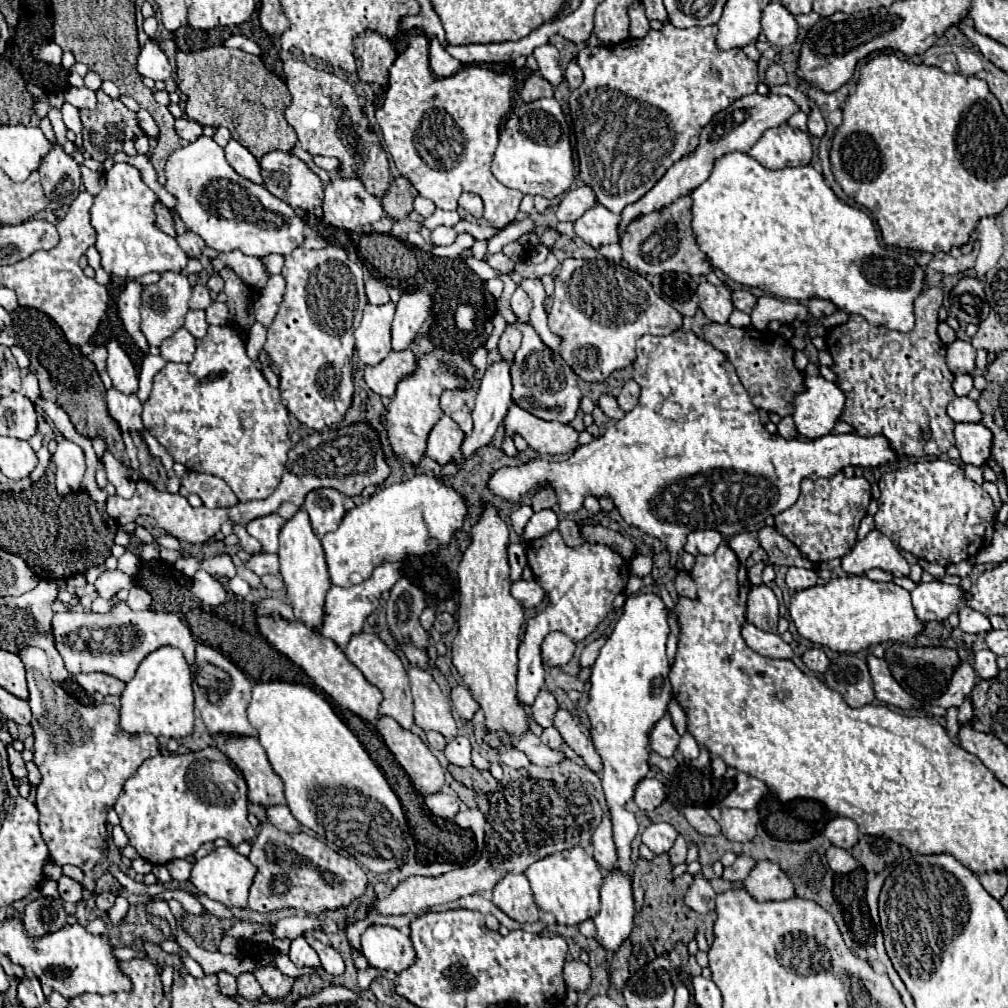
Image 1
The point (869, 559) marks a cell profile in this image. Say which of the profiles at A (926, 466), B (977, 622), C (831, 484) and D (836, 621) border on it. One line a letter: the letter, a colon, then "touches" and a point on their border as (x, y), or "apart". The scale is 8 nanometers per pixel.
A: touches (888, 537)
B: apart
C: touches (851, 549)
D: touches (855, 575)

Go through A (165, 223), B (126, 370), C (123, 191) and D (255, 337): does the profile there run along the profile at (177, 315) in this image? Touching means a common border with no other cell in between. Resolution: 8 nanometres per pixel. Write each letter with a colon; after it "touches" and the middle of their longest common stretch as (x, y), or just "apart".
A: apart
B: apart
C: touches (171, 270)
D: apart

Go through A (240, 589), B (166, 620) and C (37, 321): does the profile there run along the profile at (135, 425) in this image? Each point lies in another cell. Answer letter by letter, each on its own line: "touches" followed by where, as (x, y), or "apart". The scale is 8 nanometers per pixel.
A: apart
B: apart
C: touches (114, 418)

